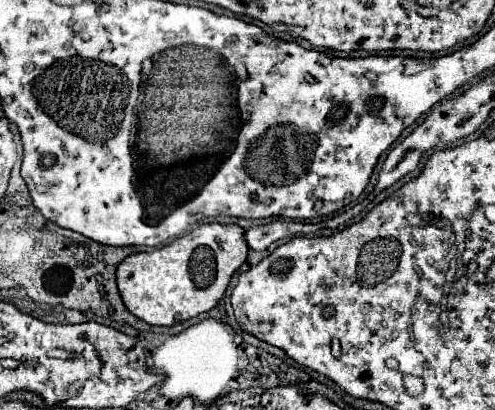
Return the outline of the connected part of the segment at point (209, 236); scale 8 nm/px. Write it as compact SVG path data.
M205 223L191 233L175 239L173 243L153 249L147 253L133 253L125 257L117 267L117 287L125 307L149 325L175 325L179 321L197 317L199 313L211 311L223 297L231 275L245 263L249 247L243 239L243 229L239 225L219 225Z

